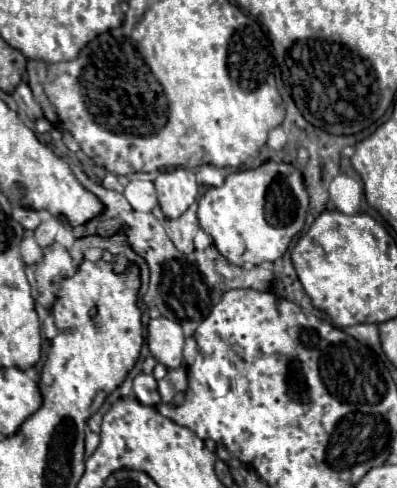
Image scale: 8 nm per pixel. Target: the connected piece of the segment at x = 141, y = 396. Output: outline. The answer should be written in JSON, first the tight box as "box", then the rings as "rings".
{"box":[134,372,160,406],"rings":[[[140,372],[136,378],[134,378],[134,396],[142,402],[142,404],[148,404],[148,406],[156,406],[160,402],[160,396],[158,396],[158,388],[156,388],[156,380],[152,374],[144,374]]]}

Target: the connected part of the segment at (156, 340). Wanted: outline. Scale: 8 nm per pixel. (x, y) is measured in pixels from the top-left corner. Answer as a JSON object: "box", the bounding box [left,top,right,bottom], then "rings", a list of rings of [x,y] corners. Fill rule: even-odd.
{"box":[148,316,184,368],"rings":[[[164,316],[148,322],[148,348],[152,356],[166,368],[178,368],[182,364],[184,332],[180,324]]]}

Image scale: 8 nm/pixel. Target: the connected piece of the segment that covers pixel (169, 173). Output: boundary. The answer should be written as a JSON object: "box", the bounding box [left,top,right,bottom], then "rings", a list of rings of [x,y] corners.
{"box":[154,168,198,220],"rings":[[[170,168],[160,172],[154,180],[154,186],[162,214],[168,220],[174,220],[176,216],[184,214],[190,204],[196,202],[198,196],[196,176],[192,170],[186,168]]]}

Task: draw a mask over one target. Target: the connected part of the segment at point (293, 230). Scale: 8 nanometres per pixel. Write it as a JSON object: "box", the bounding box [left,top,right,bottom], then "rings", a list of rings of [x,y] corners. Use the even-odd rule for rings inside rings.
{"box":[198,160,308,266],"rings":[[[268,160],[258,168],[230,174],[220,188],[210,188],[198,200],[198,222],[214,238],[214,246],[230,264],[256,266],[286,254],[292,238],[304,226],[306,210],[308,192],[300,172],[292,164]]]}

